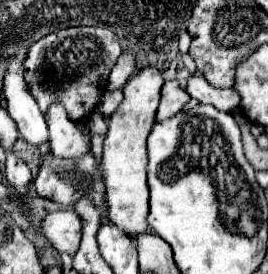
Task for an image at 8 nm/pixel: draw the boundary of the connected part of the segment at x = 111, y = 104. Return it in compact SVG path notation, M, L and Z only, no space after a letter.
M114 90L114 92L104 92L104 96L102 96L102 102L100 102L100 110L102 110L102 114L104 114L104 118L110 118L112 116L112 112L120 106L120 102L122 102L122 90Z

